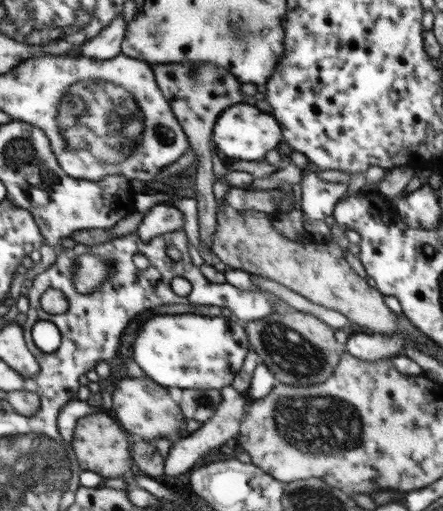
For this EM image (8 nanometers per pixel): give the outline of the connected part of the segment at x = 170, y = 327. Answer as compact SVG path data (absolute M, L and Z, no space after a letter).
M188 313L148 319L138 331L132 351L140 369L166 388L220 390L231 385L250 347L242 320Z

